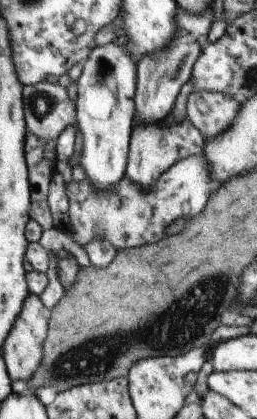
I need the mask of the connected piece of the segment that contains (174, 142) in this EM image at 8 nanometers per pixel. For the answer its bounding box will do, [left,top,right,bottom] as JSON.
[124,117,203,190]

